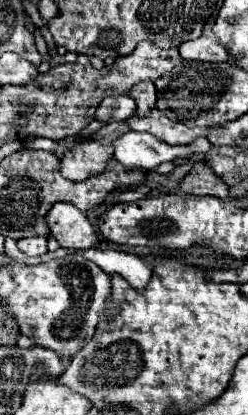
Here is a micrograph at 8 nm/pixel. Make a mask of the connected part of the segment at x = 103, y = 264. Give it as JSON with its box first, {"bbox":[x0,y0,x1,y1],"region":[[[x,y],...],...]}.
{"bbox":[75,249,153,291],"region":[[[83,249],[77,250],[75,254],[85,257],[87,261],[93,261],[109,275],[113,275],[113,273],[121,275],[137,291],[145,291],[145,285],[149,283],[151,275],[153,275],[153,267],[151,267],[149,259],[143,255],[137,255],[137,253],[127,253],[127,251],[119,251],[119,249],[107,249],[107,251]]]}

